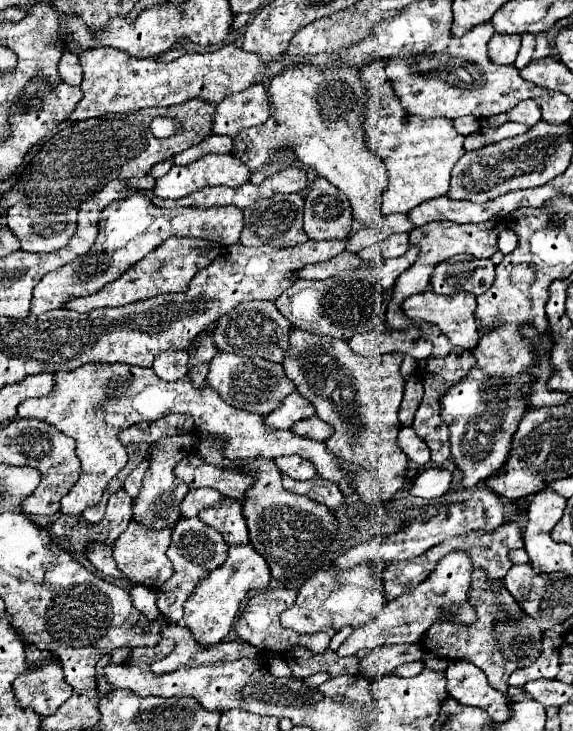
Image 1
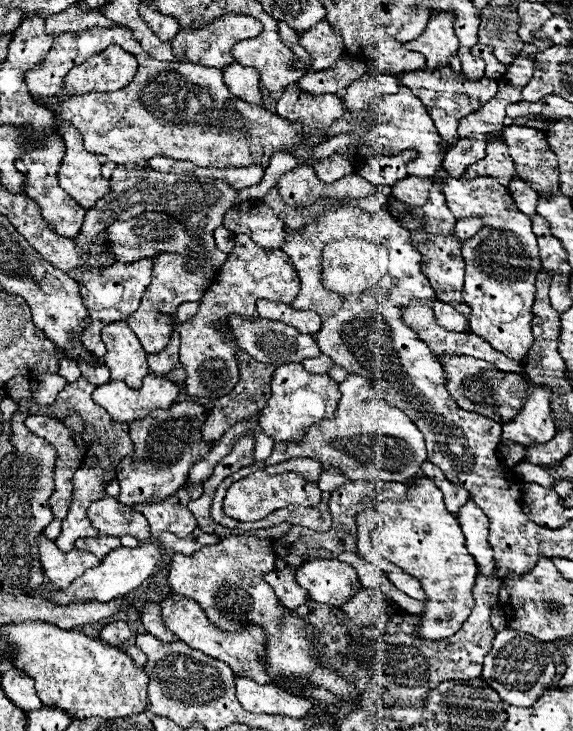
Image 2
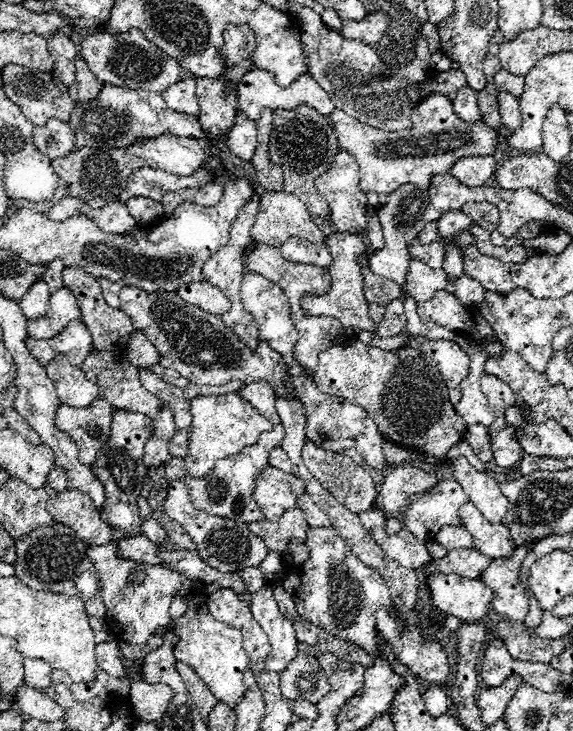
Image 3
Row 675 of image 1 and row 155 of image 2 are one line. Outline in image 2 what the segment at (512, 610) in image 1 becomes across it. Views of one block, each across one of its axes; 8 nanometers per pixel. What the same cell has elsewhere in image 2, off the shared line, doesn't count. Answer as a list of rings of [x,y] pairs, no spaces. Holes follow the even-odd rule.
[[[488,134],[488,138],[492,140],[486,142],[486,156],[480,162],[468,166],[464,176],[466,178],[492,176],[492,178],[498,178],[500,184],[508,186],[516,174],[516,166],[508,152],[508,144],[502,140],[496,140],[496,138],[502,138],[500,134]]]

